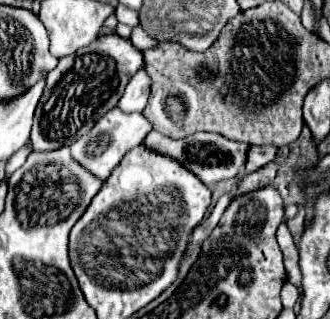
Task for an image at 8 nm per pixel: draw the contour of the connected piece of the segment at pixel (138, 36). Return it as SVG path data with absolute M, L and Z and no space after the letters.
M136 26L136 28L132 30L130 42L132 42L138 50L144 50L144 48L150 48L150 46L156 46L156 44L158 44L158 40L154 40L152 36L148 36L140 26Z

